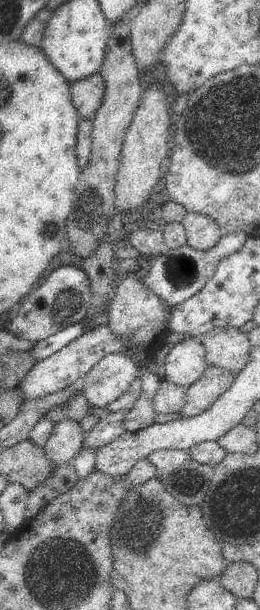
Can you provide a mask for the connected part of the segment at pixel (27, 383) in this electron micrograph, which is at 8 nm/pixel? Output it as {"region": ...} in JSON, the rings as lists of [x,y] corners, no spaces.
{"region":[[[104,323],[103,325],[81,334],[77,339],[68,343],[63,349],[57,353],[51,354],[49,357],[33,364],[33,367],[23,376],[20,383],[22,391],[23,404],[32,399],[41,399],[42,397],[60,392],[70,385],[81,382],[84,375],[106,355],[115,352],[129,353],[136,352],[134,348],[127,348],[126,344],[122,344],[119,338],[114,336],[111,328]]]}

